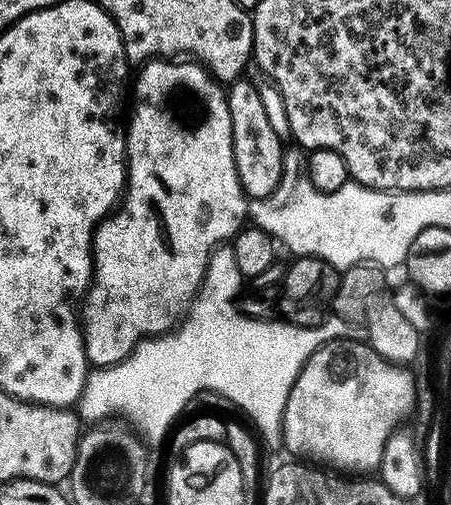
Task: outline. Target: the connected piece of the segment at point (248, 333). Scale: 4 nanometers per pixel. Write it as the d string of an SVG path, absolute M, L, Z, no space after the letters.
M232 247L218 248L209 263L204 288L197 295L197 301L189 311L187 319L176 331L167 336L156 336L154 340L144 340L125 361L113 368L90 371L89 381L85 384L85 392L79 405L82 421L96 426L120 418L136 429L146 445L154 446L153 444L161 443L164 445L167 437L174 431L175 425L186 415L185 407L192 400L196 401L202 392L218 392L233 403L238 413L246 412L253 419L252 427L259 433L266 449L267 447L280 449L285 439L287 402L291 398L291 390L299 374L305 369L305 363L322 346L331 344L334 340L368 341L369 329L365 324L341 320L334 314L317 328L300 328L277 318L254 320L243 311L239 303L243 296L241 287L245 288L246 284L244 274L235 263Z

